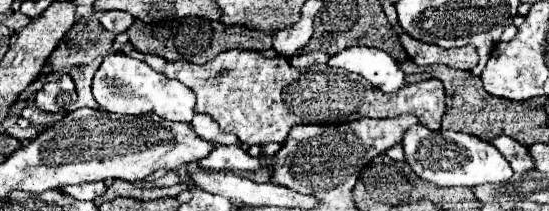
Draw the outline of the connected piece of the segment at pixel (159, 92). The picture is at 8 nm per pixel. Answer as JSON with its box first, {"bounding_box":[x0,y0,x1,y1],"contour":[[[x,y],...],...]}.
{"bounding_box":[93,53,195,121],"contour":[[[123,53],[107,55],[93,77],[93,97],[99,107],[107,113],[123,113],[123,115],[141,115],[141,113],[157,113],[169,121],[191,121],[195,115],[195,95],[189,87],[179,81],[167,79],[159,75],[149,65],[139,59],[133,59]]]}

